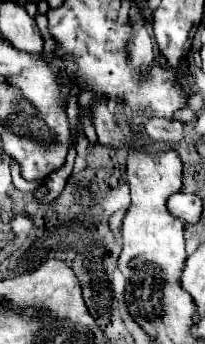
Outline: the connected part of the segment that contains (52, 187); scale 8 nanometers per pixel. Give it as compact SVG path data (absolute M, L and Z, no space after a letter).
M70 148L64 168L60 168L58 172L52 172L50 176L46 176L46 178L44 178L44 188L46 188L48 192L46 192L44 196L42 196L40 192L34 192L34 196L36 196L42 204L52 204L52 202L60 196L60 192L64 190L64 186L66 186L66 182L68 182L70 174L72 174L74 158L76 158L76 150L75 148Z

